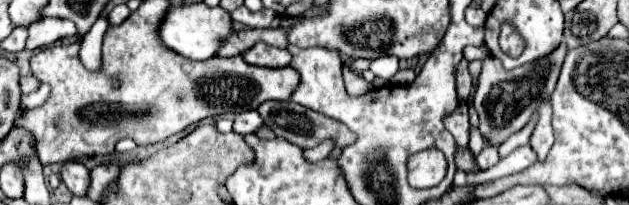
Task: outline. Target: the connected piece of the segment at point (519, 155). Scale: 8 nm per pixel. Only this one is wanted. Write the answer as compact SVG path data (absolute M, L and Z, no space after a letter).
M522 145L522 147L514 149L510 155L502 157L502 159L498 161L498 165L494 165L492 169L488 169L488 171L474 171L474 173L470 175L470 183L472 183L472 185L478 185L478 183L494 181L494 179L504 177L504 175L520 173L520 171L524 171L526 167L530 167L532 163L536 163L534 151L530 149L530 145Z

